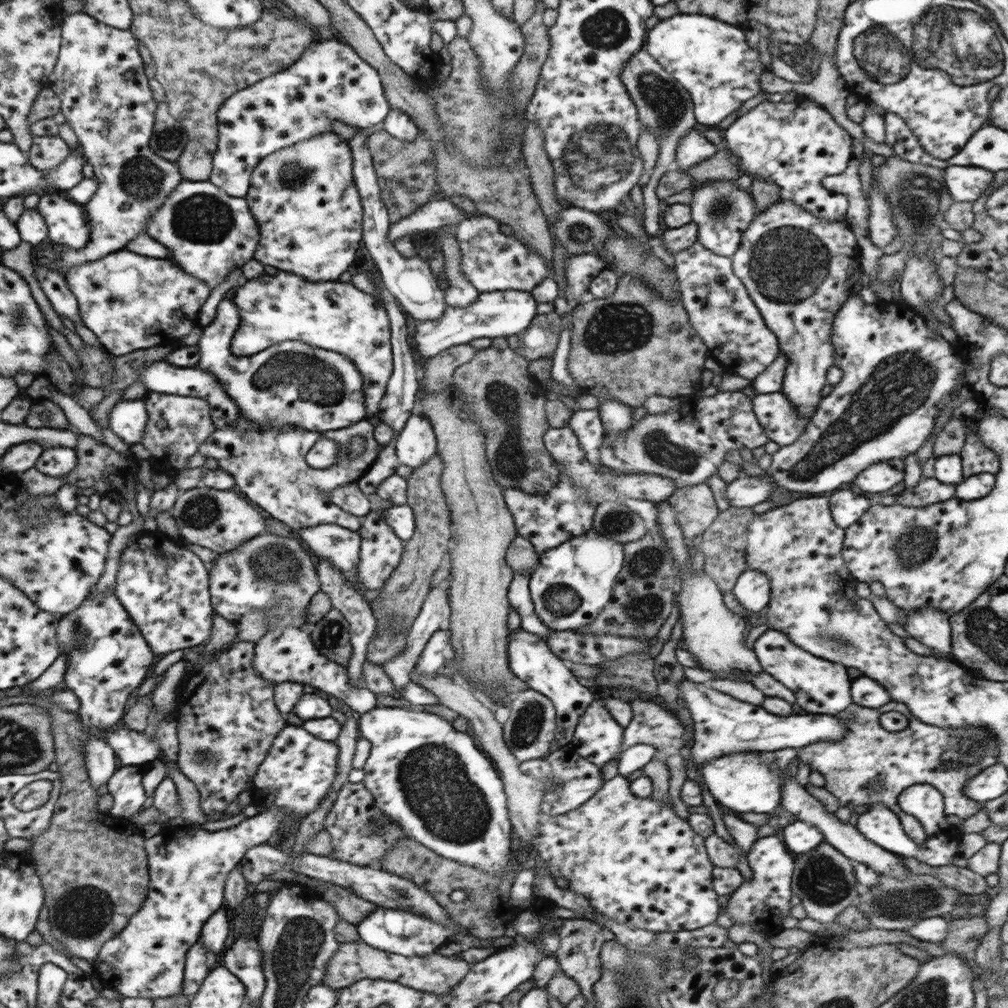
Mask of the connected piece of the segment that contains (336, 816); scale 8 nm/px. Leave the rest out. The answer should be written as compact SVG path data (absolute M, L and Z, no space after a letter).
M344 784L324 819L324 828L329 832L333 846L333 854L328 857L360 866L380 864L390 854L389 848L394 841L408 839L399 824L394 824L388 817L375 806L372 793L364 784Z

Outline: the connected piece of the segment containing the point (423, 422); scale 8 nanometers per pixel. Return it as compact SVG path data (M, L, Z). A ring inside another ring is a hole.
M413 414L399 432L394 448L401 464L415 469L437 455L437 446L432 423L422 414Z

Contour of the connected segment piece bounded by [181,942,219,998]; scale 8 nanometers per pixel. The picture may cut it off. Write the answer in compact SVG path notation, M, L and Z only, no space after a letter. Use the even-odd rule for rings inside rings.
M201 942L192 946L186 956L186 982L181 993L192 998L206 975L216 966L218 957L218 952L208 950Z

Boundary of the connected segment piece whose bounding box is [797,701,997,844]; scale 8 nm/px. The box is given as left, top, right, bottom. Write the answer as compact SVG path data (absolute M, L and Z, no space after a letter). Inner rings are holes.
M888 702L880 708L866 708L852 704L838 715L838 720L844 720L844 730L850 728L850 734L842 740L834 740L832 744L816 742L812 746L800 749L797 760L805 762L813 770L817 770L826 779L826 790L834 794L841 806L878 803L891 808L900 819L904 832L916 843L923 844L927 834L923 824L900 808L897 804L898 796L909 787L928 784L936 788L941 795L945 813L955 814L958 818L970 818L983 808L983 804L976 803L964 796L962 791L966 783L985 768L997 763L997 740L984 728L960 728L960 730L946 730L938 726L930 726L920 722L910 714L909 708L902 703ZM896 711L908 719L908 726L900 732L888 732L880 725L880 716L884 713ZM872 780L880 780L884 787L879 795L870 794L866 785Z

